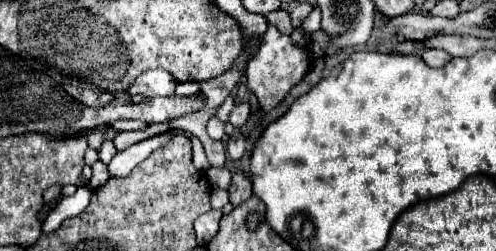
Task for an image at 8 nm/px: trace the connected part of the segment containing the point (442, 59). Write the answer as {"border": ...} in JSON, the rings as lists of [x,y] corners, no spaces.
{"border":[[[426,49],[424,55],[422,55],[422,59],[430,67],[444,67],[452,57],[444,49],[440,49],[440,51],[438,49]]]}

